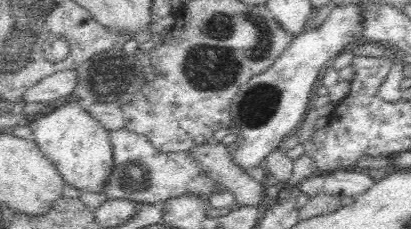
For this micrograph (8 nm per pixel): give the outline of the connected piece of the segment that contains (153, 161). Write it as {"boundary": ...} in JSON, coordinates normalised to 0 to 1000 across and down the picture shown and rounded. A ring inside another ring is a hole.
{"boundary":[[[304,559],[265,576],[275,651],[275,725],[248,847],[263,869],[309,869],[326,886],[377,891],[401,882],[409,865],[450,852],[453,838],[479,847],[538,843],[547,817],[518,790],[504,755],[494,755],[489,721],[460,677],[443,668],[397,668],[382,659],[372,624],[353,598]]]}

